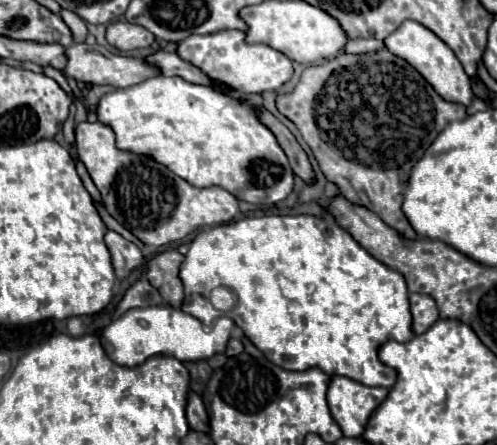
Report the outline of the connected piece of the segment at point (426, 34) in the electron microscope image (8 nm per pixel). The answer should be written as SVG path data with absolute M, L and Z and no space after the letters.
M403 21L397 31L393 31L385 41L385 47L389 51L393 51L393 55L405 59L411 67L415 67L423 79L445 99L451 103L461 103L461 105L469 105L471 99L475 97L471 91L471 79L465 73L463 65L459 63L459 59L455 57L455 53L427 27L423 27L417 21Z

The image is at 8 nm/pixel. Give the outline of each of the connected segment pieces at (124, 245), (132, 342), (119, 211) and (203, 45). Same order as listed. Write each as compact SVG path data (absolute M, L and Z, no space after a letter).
M107 229L105 243L109 247L109 253L111 253L111 259L113 259L113 267L115 267L115 275L119 279L127 277L137 265L143 263L143 253L139 251L139 247L135 243L127 241L125 237L121 237L119 233Z
M169 305L135 307L123 313L119 319L111 321L101 331L99 341L105 347L105 353L109 355L109 359L113 359L117 365L135 367L153 355L169 355L185 363L185 361L209 359L215 353L223 353L227 347L227 341L231 339L233 327L235 323L229 317L219 317L215 323L203 325L197 317L181 309L173 309Z
M99 121L79 123L75 137L79 157L101 193L107 213L145 245L159 247L181 241L201 227L227 223L237 215L235 195L221 187L193 187L167 167L159 167L157 161L117 149L115 133Z
M219 31L213 35L189 35L179 41L177 55L197 67L201 67L209 77L241 91L241 93L265 93L277 91L293 75L291 59L281 51L275 51L267 45L249 45L245 43L243 31Z

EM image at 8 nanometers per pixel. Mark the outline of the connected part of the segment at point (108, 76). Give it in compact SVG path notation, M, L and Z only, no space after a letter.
M75 43L67 49L67 57L69 63L65 67L65 75L73 77L75 81L83 81L89 85L111 85L111 87L131 87L137 85L149 77L157 77L161 75L161 71L147 63L145 59L137 59L137 57L123 57L123 55L115 55L111 51L107 51L101 45L87 45L87 43Z

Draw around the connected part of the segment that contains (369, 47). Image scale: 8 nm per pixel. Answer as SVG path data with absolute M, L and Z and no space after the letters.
M351 39L345 45L345 53L375 53L383 47L383 43L379 39Z

